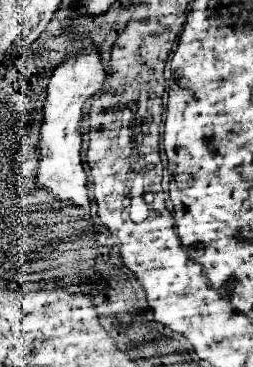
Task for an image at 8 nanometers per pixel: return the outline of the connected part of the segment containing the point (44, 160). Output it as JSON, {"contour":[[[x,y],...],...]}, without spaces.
{"contour":[[[80,37],[76,45],[84,45],[84,53],[72,59],[66,59],[50,77],[48,97],[44,101],[44,119],[38,139],[38,153],[40,163],[34,173],[36,187],[48,191],[56,201],[62,201],[66,205],[82,207],[86,213],[90,213],[90,197],[86,189],[86,173],[82,167],[80,157],[80,121],[82,121],[82,107],[88,97],[92,97],[104,83],[104,67],[100,61],[98,51],[90,45],[88,37]]]}

